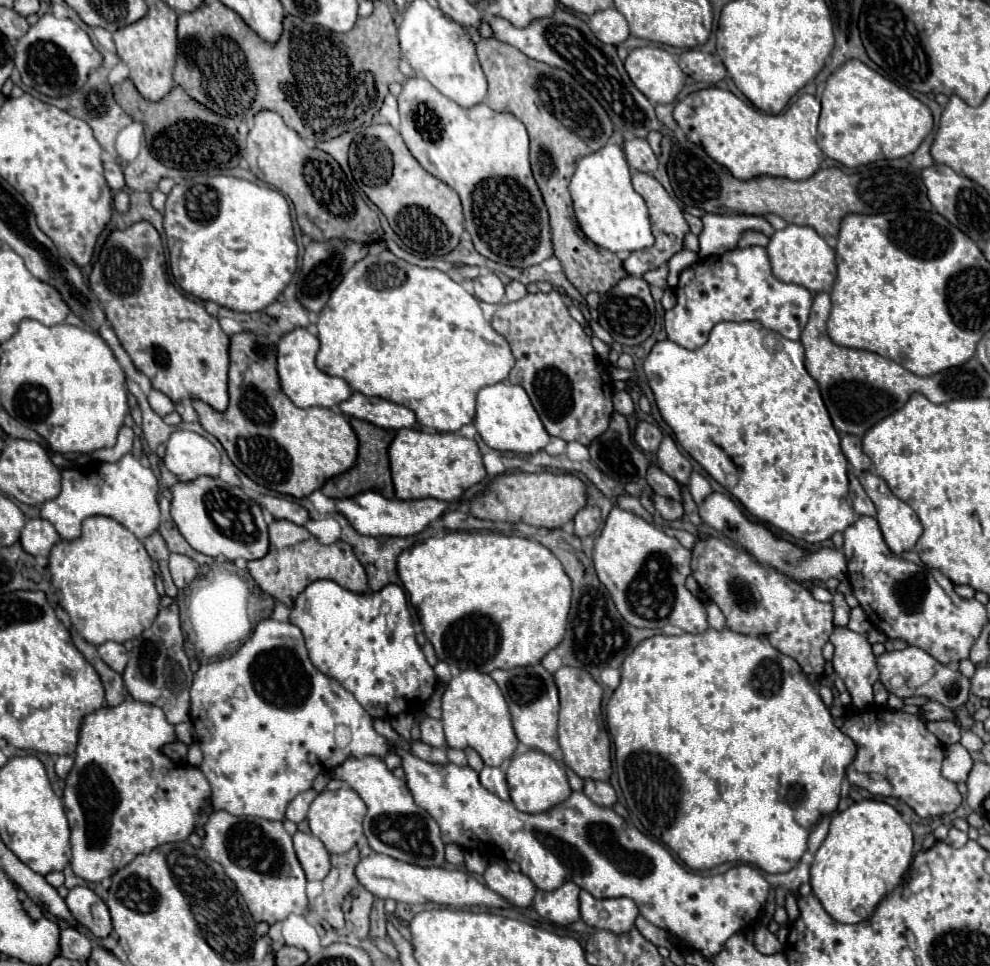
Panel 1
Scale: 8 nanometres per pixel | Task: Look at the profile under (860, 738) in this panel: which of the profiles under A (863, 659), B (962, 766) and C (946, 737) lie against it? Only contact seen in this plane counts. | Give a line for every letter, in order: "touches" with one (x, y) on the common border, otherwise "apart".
A: touches (864, 709)
B: touches (941, 768)
C: touches (934, 735)

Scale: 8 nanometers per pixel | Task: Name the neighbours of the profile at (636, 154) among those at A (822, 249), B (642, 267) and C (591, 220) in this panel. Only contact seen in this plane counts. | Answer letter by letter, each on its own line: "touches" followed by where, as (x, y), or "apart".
A: apart
B: touches (644, 172)
C: touches (626, 159)

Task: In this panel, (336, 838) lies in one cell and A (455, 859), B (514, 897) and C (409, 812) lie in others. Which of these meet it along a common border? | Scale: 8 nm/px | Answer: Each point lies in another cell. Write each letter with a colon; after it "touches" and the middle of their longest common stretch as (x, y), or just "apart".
A: apart
B: apart
C: touches (356, 792)

